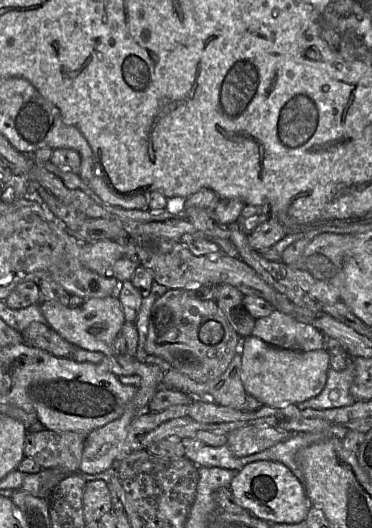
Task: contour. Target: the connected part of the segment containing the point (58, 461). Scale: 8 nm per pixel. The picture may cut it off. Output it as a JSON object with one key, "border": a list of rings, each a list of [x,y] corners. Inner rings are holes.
{"border":[[[44,428],[27,433],[23,452],[42,469],[76,473],[79,471],[86,437],[77,432],[56,432]]]}

